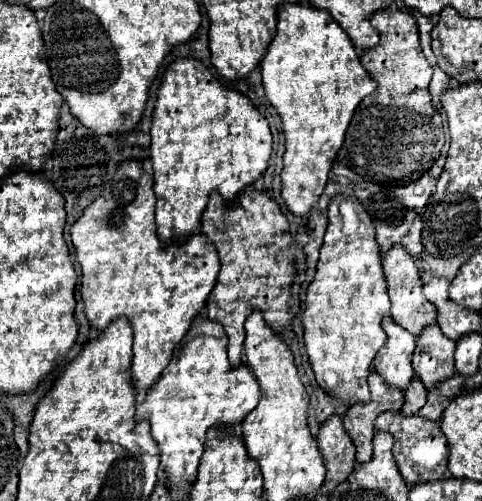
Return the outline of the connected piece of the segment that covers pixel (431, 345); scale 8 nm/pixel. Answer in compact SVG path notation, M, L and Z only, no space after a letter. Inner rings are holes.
M437 324L421 332L413 354L413 368L421 376L421 382L425 384L427 390L431 390L433 384L447 380L455 374L453 352L455 352L455 342L449 340L437 328Z

